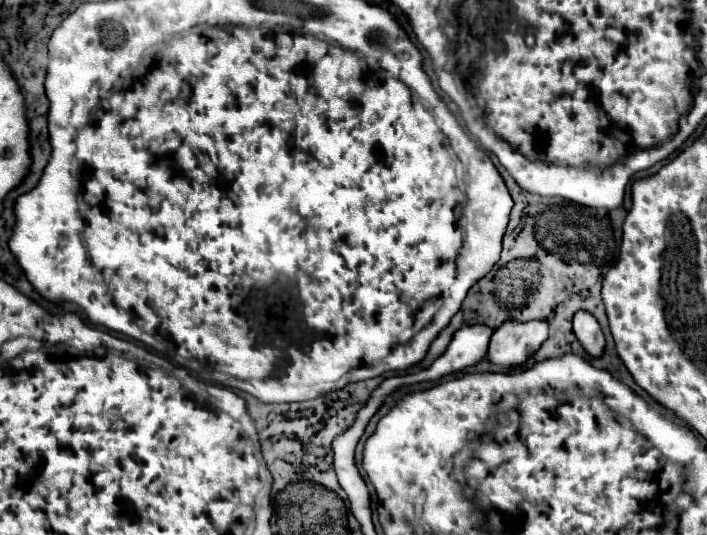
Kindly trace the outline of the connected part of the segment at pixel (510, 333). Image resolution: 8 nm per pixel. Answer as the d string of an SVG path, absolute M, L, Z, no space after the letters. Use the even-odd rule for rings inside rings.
M507 319L499 329L489 345L487 357L503 367L513 367L525 363L549 337L549 323L547 321L515 321Z

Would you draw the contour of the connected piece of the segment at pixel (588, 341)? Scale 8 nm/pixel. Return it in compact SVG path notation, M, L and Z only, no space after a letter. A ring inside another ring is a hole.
M577 311L575 313L573 331L591 357L599 357L603 353L605 337L603 337L603 331L601 331L597 319L589 311Z

